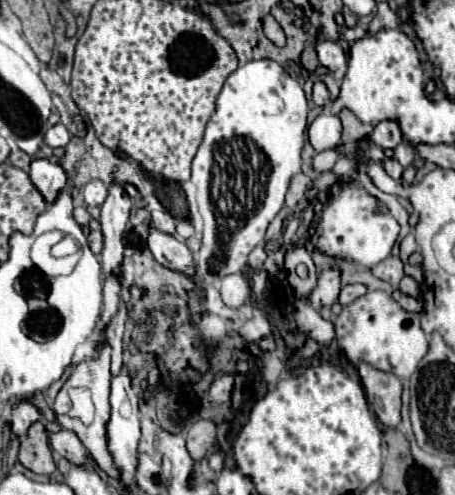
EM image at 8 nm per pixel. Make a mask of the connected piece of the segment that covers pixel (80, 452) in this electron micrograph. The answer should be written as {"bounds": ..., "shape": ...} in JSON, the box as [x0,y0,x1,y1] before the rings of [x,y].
{"bounds":[50,430,88,466],"shape":[[[60,430],[50,434],[50,448],[54,461],[57,463],[58,458],[66,458],[74,466],[86,466],[88,464],[88,450],[84,450],[84,444],[72,434],[70,430]]]}

